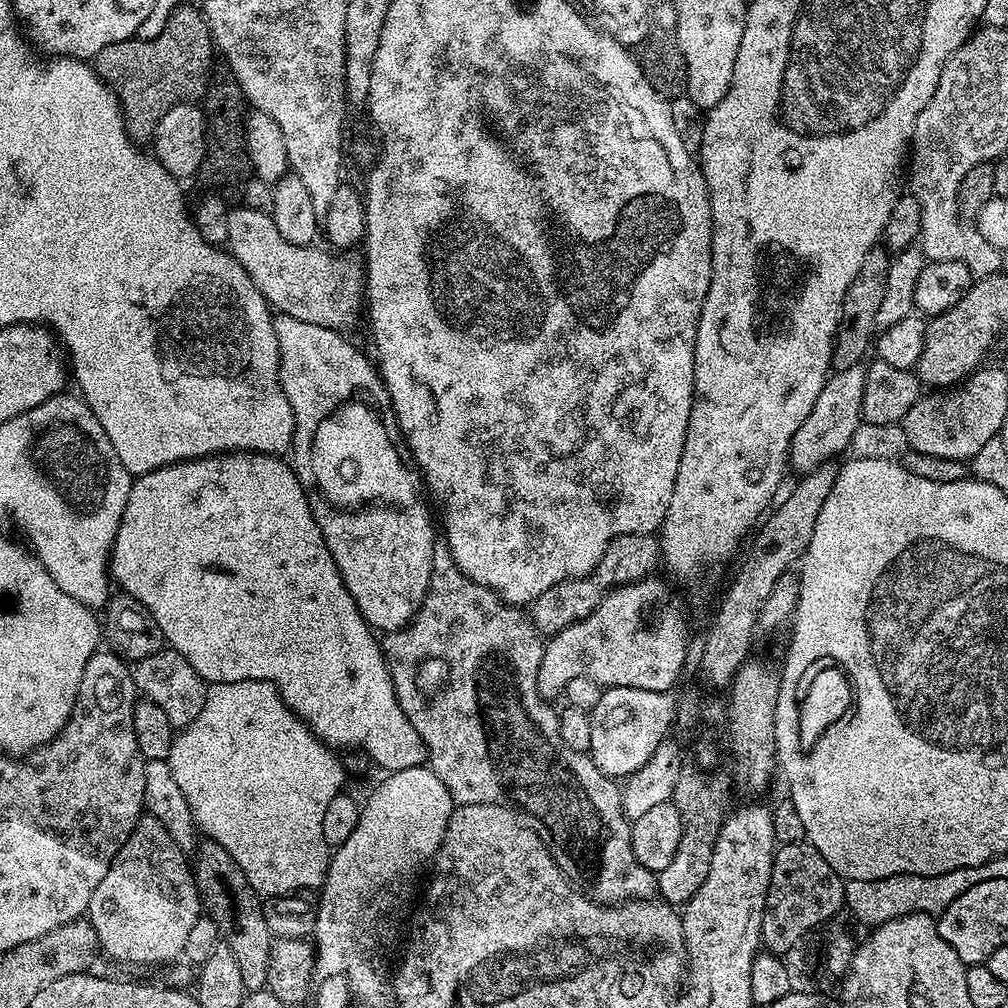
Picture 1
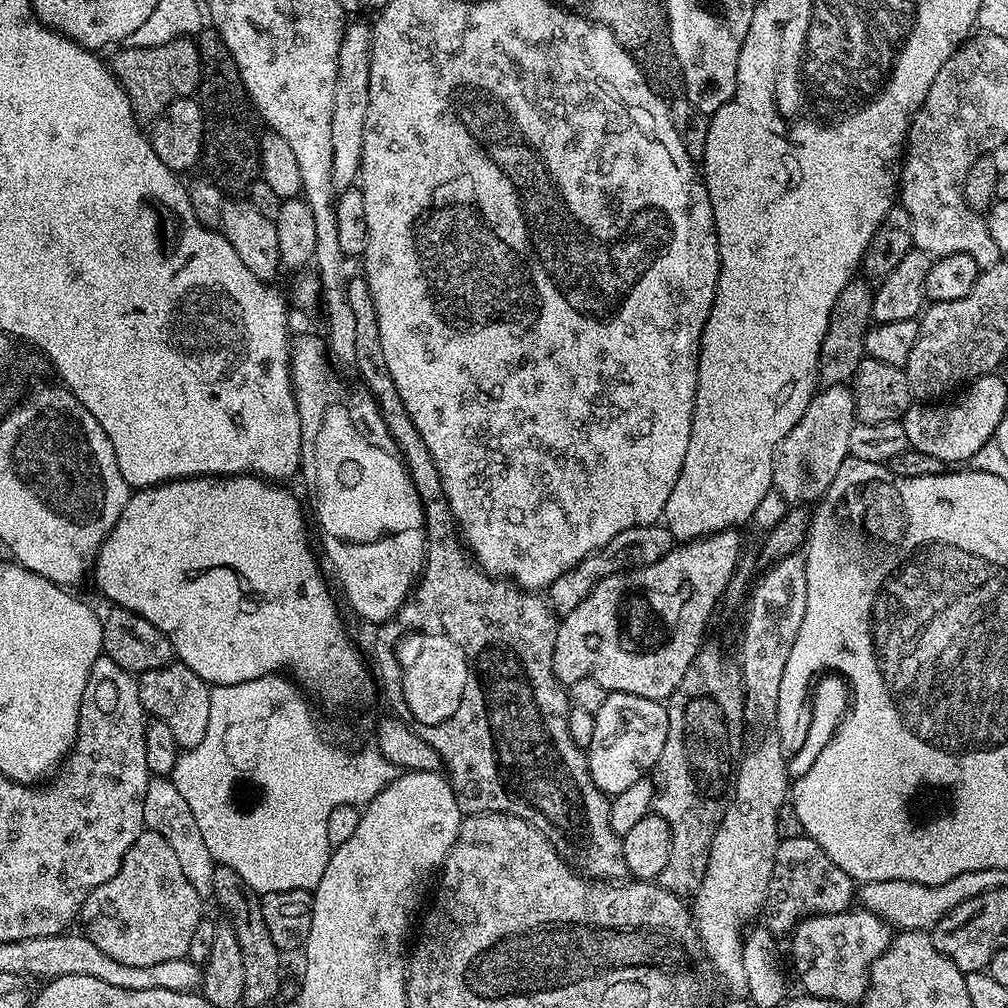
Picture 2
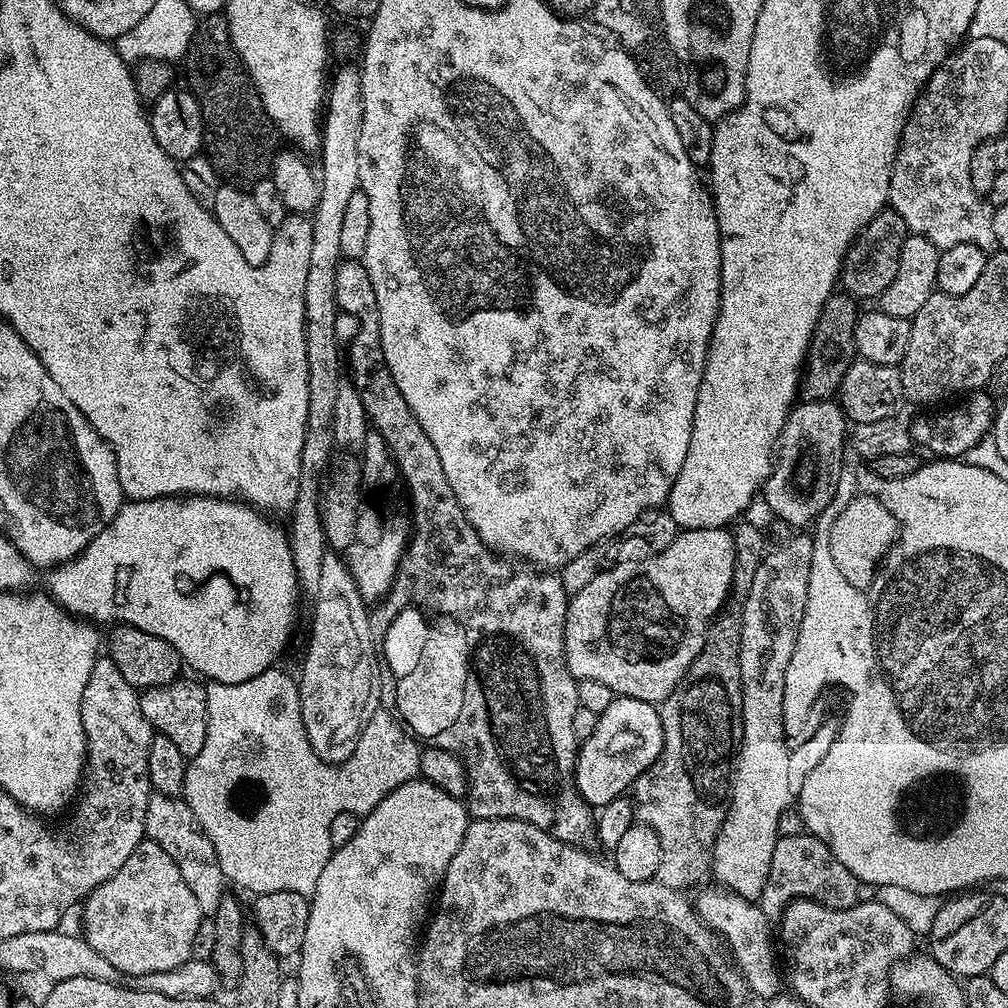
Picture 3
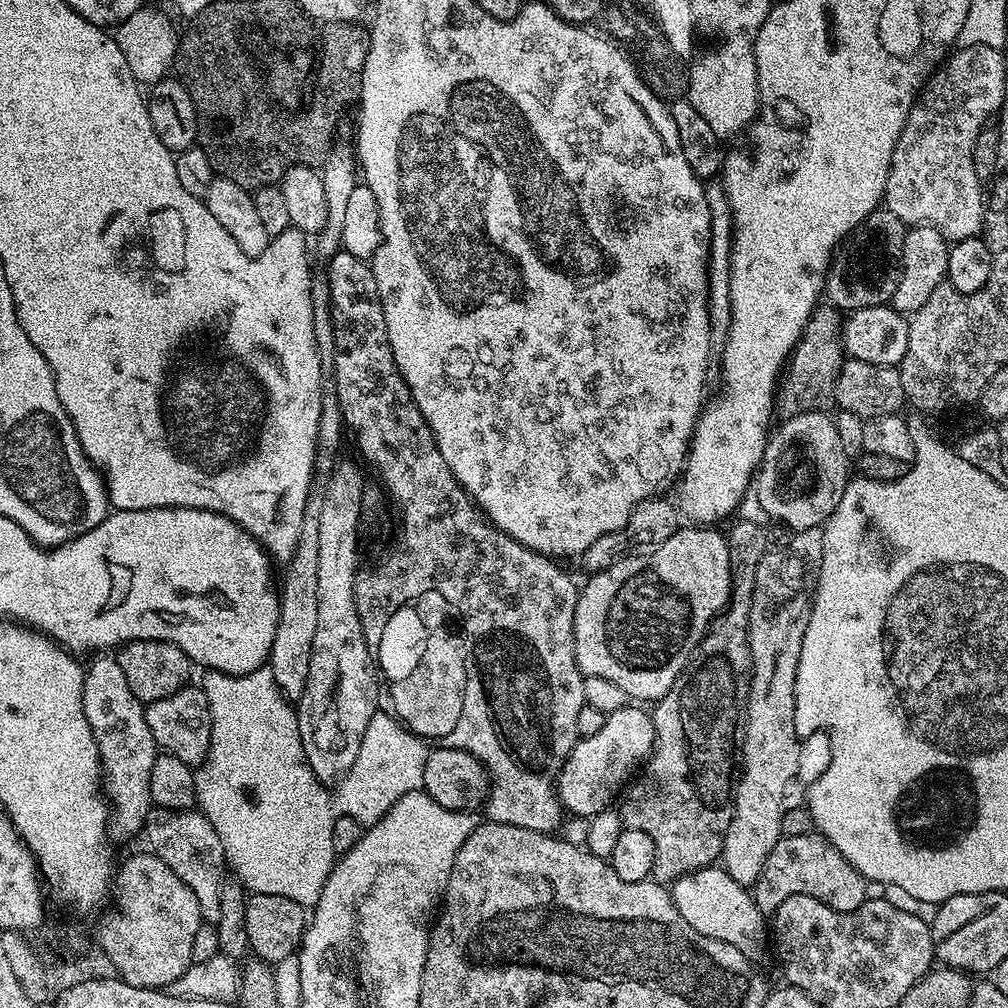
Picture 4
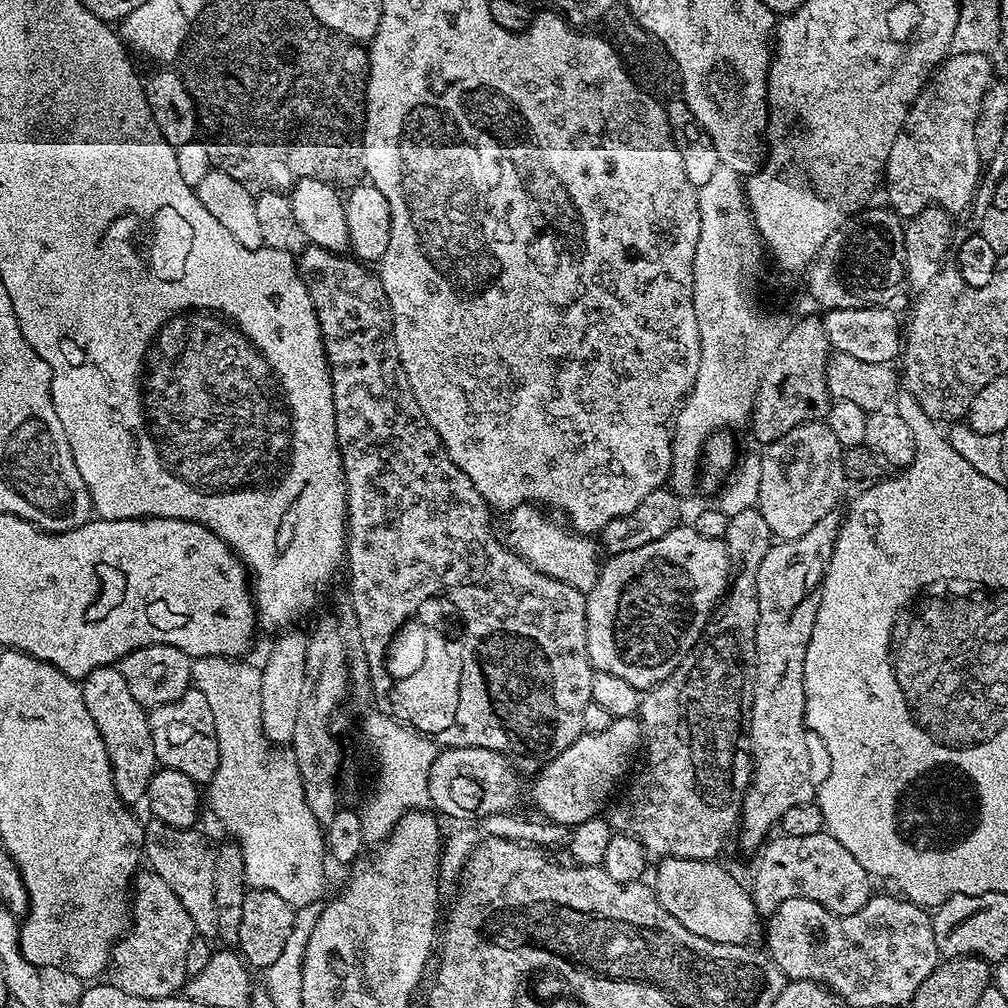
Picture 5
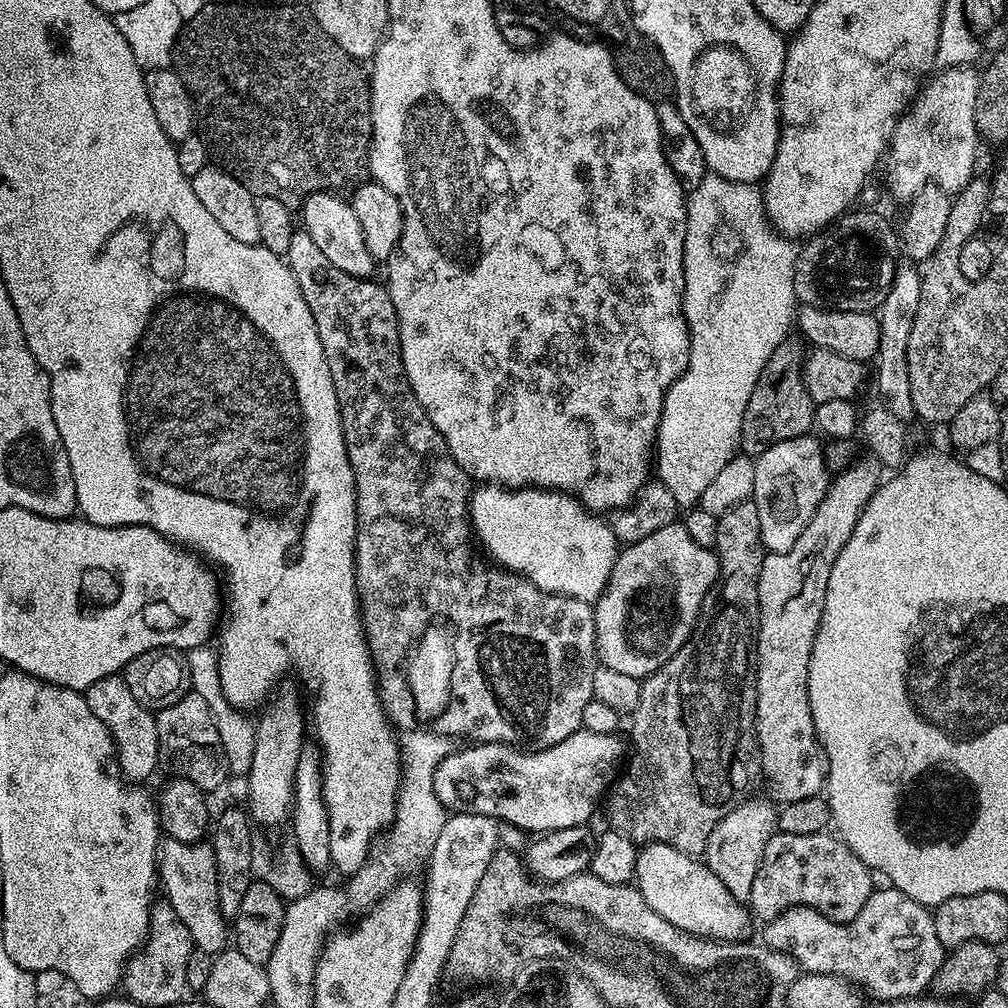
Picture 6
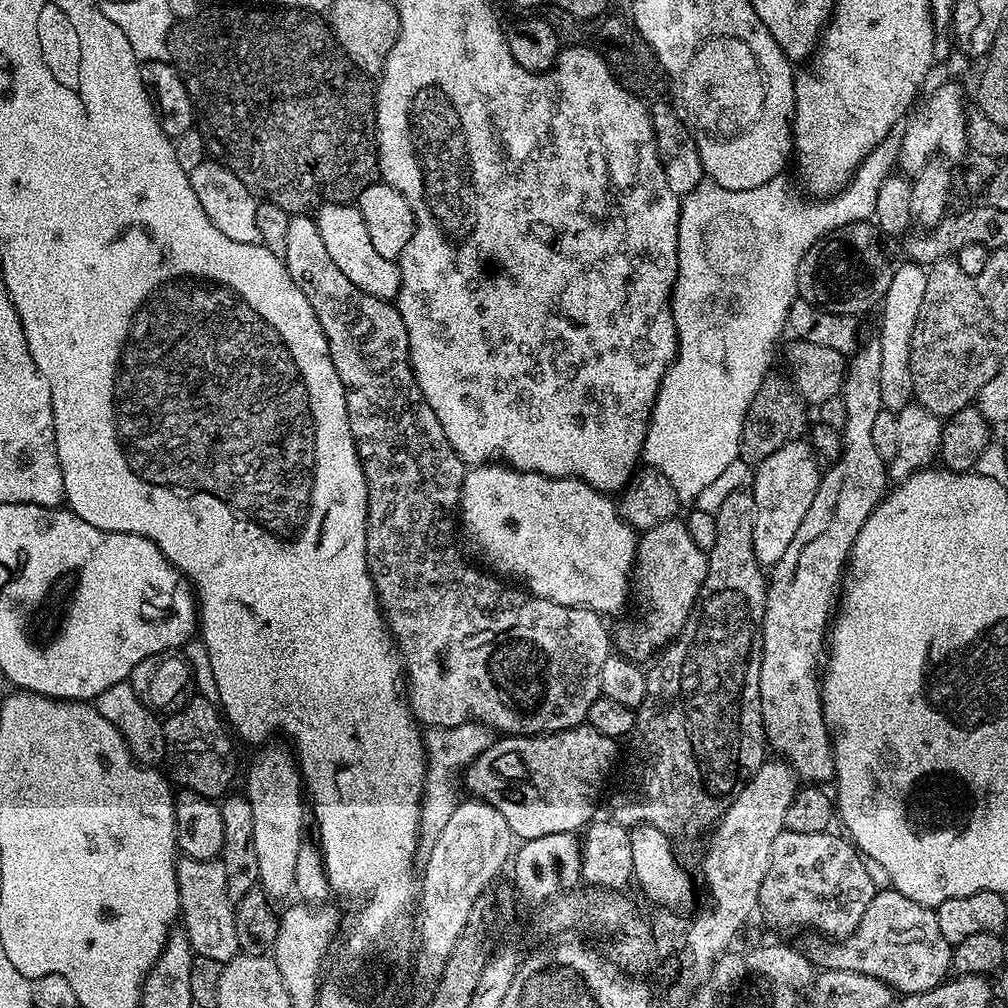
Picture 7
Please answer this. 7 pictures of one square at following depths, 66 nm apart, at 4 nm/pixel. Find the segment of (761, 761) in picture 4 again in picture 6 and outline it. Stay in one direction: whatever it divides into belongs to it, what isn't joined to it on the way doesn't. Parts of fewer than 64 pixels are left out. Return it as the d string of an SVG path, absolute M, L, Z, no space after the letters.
M875 458L857 459L856 463L837 472L831 477L826 498L810 518L810 526L798 534L798 542L785 552L768 552L762 562L762 570L758 574L758 606L760 622L756 629L756 745L760 748L758 757L762 776L772 780L771 799L783 806L790 802L799 802L801 798L821 795L826 784L826 761L816 739L816 727L810 708L808 693L808 675L810 674L810 656L814 650L815 638L822 622L822 610L826 602L826 586L830 582L830 570L834 570L834 562L838 554L842 554L842 546L850 542L850 534L854 534L854 526L858 526L858 518L862 510L870 502L877 488L882 483L882 466Z

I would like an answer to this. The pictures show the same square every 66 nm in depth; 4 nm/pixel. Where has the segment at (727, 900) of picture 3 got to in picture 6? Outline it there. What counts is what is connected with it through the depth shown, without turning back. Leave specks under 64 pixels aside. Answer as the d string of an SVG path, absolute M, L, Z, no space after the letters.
M646 844L636 853L635 887L639 888L642 898L650 905L654 914L662 914L666 922L670 922L680 932L686 932L690 936L711 938L717 942L736 942L748 932L748 920L750 912L741 901L737 900L726 886L722 886L722 878L708 869L707 863L695 855L678 850L669 844Z

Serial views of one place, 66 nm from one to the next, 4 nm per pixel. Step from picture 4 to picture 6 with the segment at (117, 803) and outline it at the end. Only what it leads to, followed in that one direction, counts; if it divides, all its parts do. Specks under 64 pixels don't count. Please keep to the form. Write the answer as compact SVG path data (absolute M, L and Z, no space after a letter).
M120 674L94 682L84 697L94 718L102 718L106 730L110 730L116 747L116 761L120 764L120 775L128 782L148 782L144 780L150 779L156 764L161 763L158 726L153 709L142 706L142 702L130 694L130 686L126 686Z

